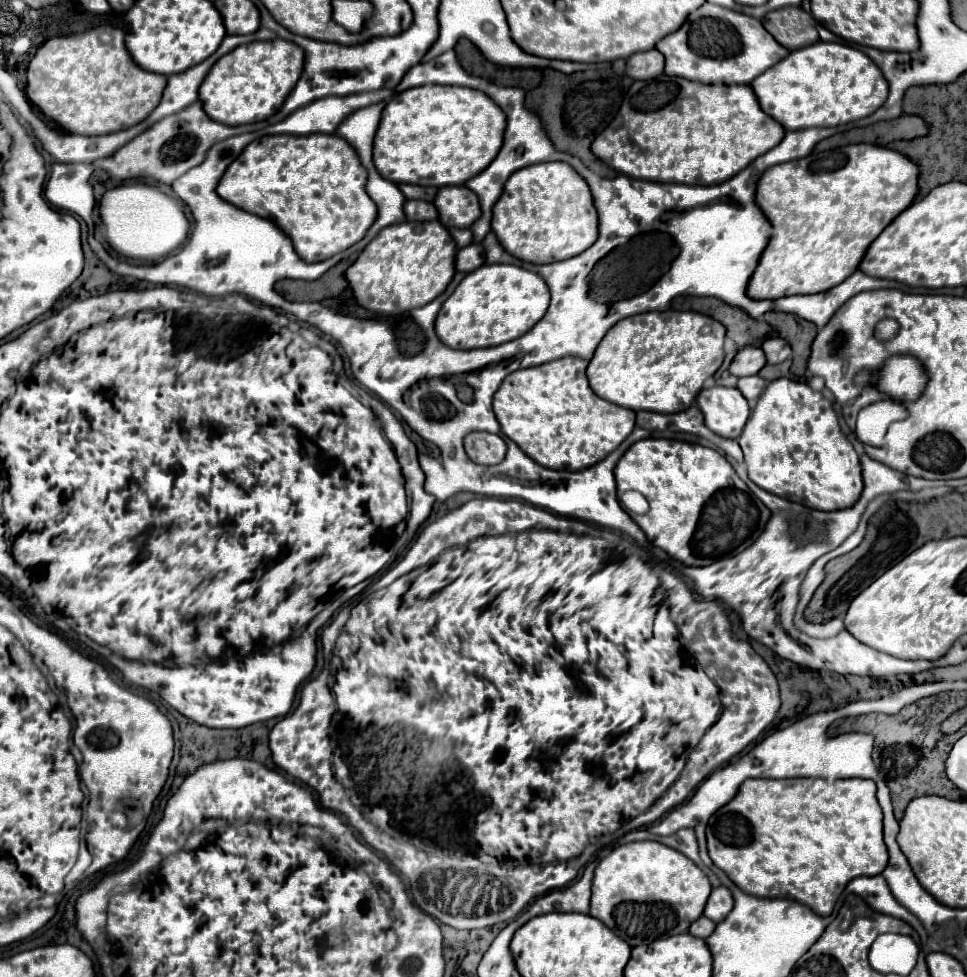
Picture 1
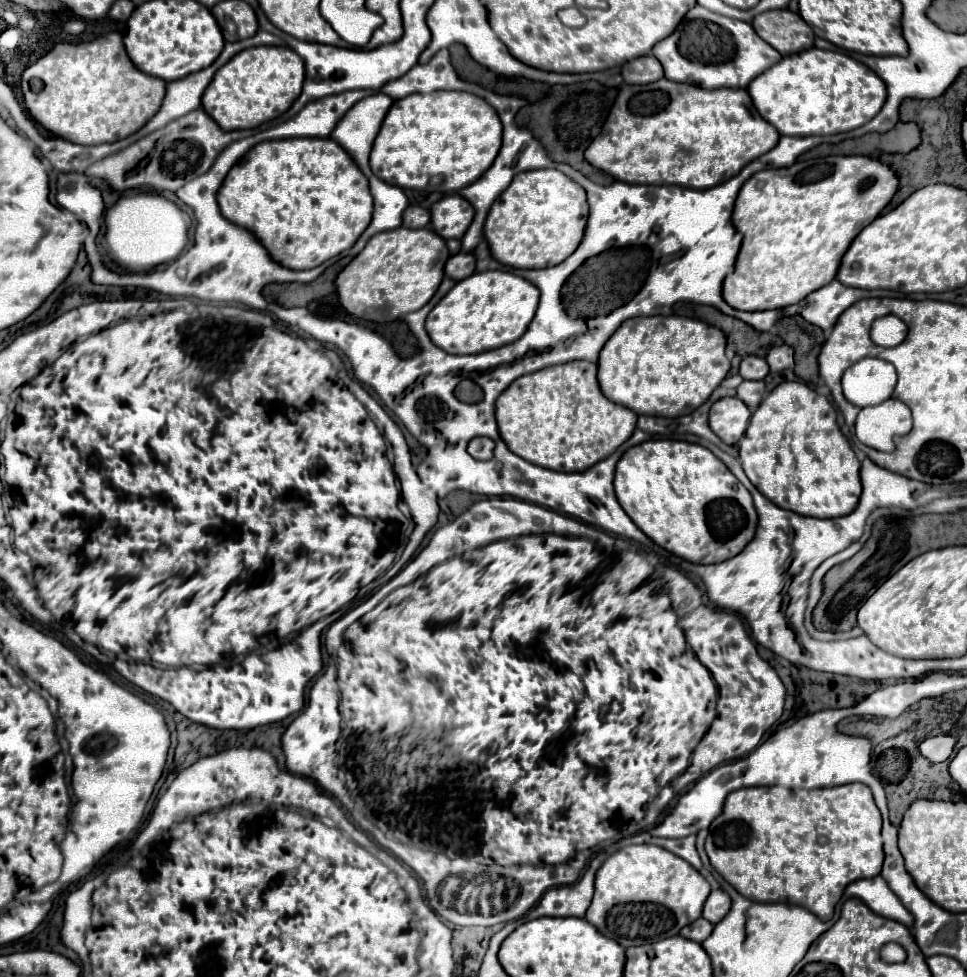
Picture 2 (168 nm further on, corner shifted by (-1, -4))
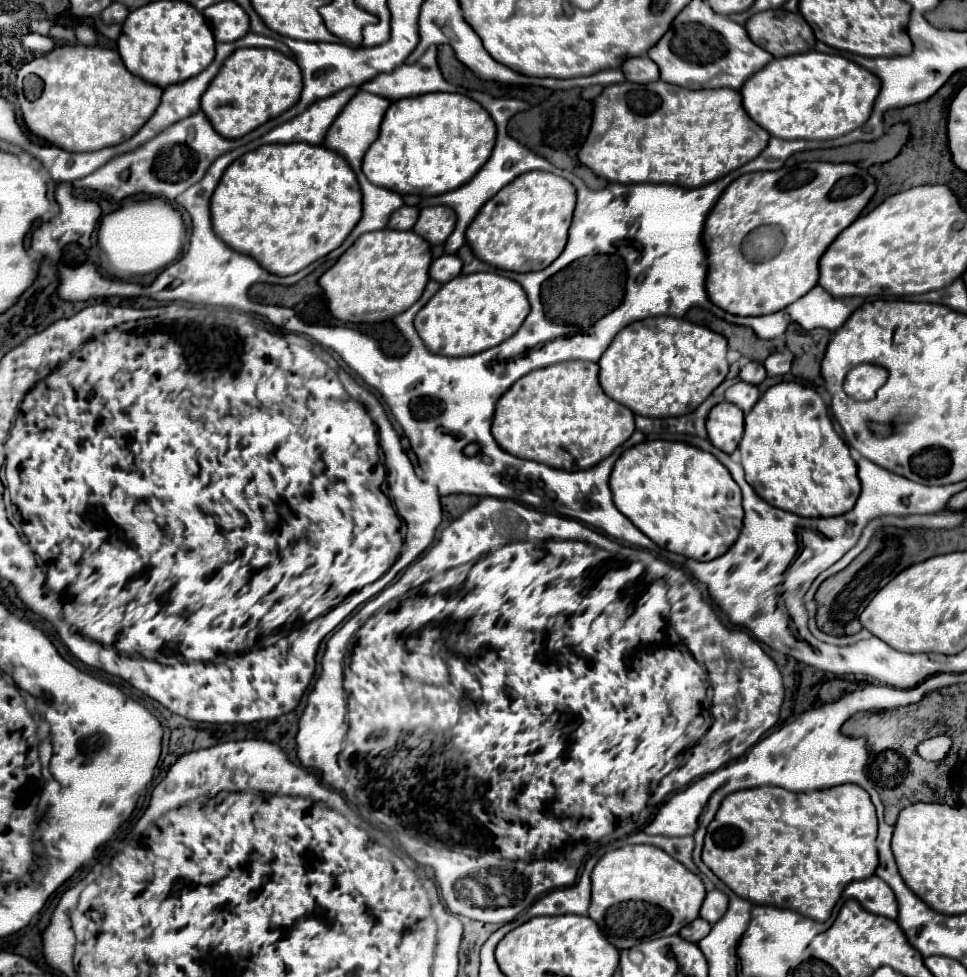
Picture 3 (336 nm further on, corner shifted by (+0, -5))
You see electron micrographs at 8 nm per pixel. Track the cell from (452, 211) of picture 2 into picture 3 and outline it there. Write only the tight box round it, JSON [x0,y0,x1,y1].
[413,207,455,245]

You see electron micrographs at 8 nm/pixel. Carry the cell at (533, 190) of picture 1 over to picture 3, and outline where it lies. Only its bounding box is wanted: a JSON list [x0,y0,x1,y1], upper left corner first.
[465,171,575,271]

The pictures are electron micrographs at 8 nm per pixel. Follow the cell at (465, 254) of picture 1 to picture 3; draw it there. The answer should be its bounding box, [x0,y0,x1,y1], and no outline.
[429,255,461,283]

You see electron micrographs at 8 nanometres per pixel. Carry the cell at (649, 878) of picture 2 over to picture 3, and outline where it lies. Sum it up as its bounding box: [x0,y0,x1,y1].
[589,845,705,949]

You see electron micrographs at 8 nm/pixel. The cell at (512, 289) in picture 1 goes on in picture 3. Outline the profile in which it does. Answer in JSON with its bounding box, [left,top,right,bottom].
[415,273,529,357]

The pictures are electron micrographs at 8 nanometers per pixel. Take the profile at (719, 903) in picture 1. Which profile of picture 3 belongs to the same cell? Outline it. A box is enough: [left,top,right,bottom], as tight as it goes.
[701,889,727,925]

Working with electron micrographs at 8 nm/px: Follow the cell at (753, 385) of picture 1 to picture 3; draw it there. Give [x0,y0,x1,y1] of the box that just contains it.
[725,381,759,413]

